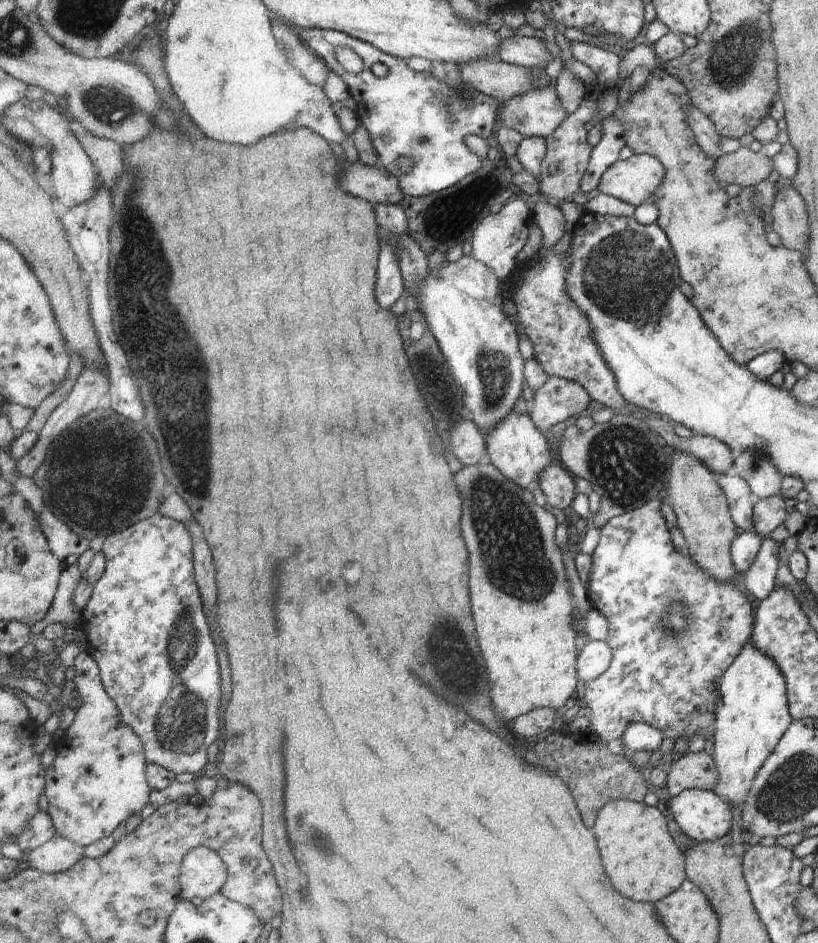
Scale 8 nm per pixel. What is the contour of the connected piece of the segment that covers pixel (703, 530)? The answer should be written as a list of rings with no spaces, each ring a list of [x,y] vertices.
[[[676,449],[671,464],[667,499],[678,516],[678,526],[688,542],[690,557],[706,575],[716,581],[729,583],[735,574],[732,558],[729,558],[729,547],[736,538],[735,526],[729,516],[726,498],[715,482],[715,474],[693,455]]]

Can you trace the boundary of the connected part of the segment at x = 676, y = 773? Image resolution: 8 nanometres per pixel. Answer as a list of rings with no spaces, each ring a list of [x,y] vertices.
[[[708,750],[686,752],[673,762],[668,772],[667,790],[672,797],[687,789],[713,790],[719,772],[715,772]]]

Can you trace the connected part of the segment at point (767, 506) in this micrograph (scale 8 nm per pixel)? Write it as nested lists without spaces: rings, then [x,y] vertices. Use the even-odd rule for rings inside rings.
[[[771,495],[764,499],[757,499],[752,506],[752,515],[747,531],[753,531],[761,538],[765,538],[786,519],[786,516],[783,497]]]

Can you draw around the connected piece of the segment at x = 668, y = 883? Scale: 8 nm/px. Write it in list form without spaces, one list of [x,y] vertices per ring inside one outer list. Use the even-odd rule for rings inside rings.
[[[613,801],[601,809],[597,818],[597,826],[593,828],[597,834],[601,856],[605,862],[605,868],[609,870],[609,878],[613,878],[613,886],[621,890],[621,894],[633,898],[633,900],[645,900],[645,902],[659,902],[676,890],[687,880],[686,860],[683,858],[681,848],[675,844],[673,836],[669,834],[667,818],[659,808],[648,806],[637,801]]]

